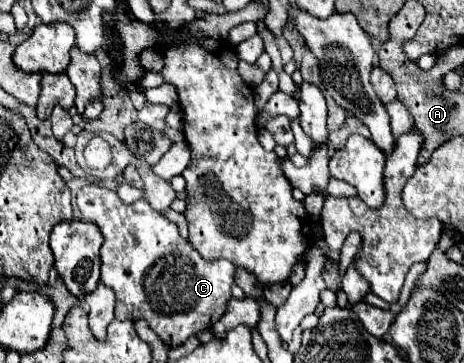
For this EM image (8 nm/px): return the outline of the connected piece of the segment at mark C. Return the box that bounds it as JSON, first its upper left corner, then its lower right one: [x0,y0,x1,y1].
[77,185,235,347]

